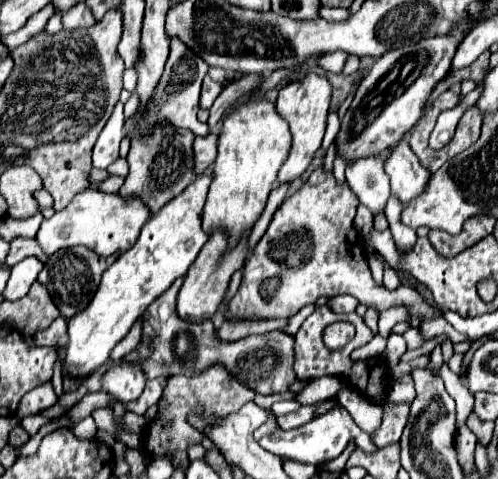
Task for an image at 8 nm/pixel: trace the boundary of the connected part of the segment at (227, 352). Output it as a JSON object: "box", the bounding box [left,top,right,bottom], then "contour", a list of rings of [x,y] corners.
{"box":[123,278,295,394],"contour":[[[177,278],[173,282],[173,286],[159,296],[143,314],[143,332],[141,332],[141,342],[151,340],[153,352],[149,358],[141,360],[139,352],[133,350],[129,354],[125,354],[123,358],[129,360],[137,360],[141,362],[145,374],[149,374],[149,378],[161,378],[167,374],[195,374],[195,372],[203,372],[205,368],[209,368],[215,362],[221,362],[231,376],[235,376],[241,384],[249,386],[251,390],[259,392],[259,394],[277,394],[277,392],[287,392],[289,384],[295,382],[293,376],[293,336],[283,334],[281,330],[273,330],[267,332],[263,336],[247,336],[243,340],[237,342],[221,342],[213,330],[211,322],[203,322],[203,324],[195,324],[195,322],[185,322],[177,316],[175,304],[177,304],[177,292],[183,284],[183,278]]]}

